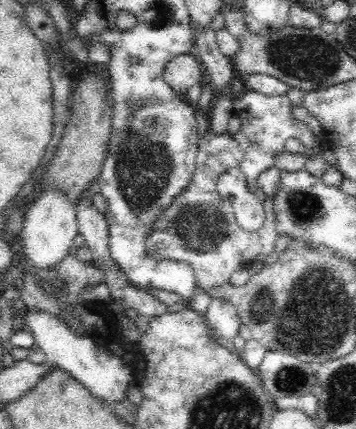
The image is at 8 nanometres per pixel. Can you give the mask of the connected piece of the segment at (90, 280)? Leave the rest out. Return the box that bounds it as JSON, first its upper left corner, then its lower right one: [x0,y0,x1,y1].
[53,251,103,303]

